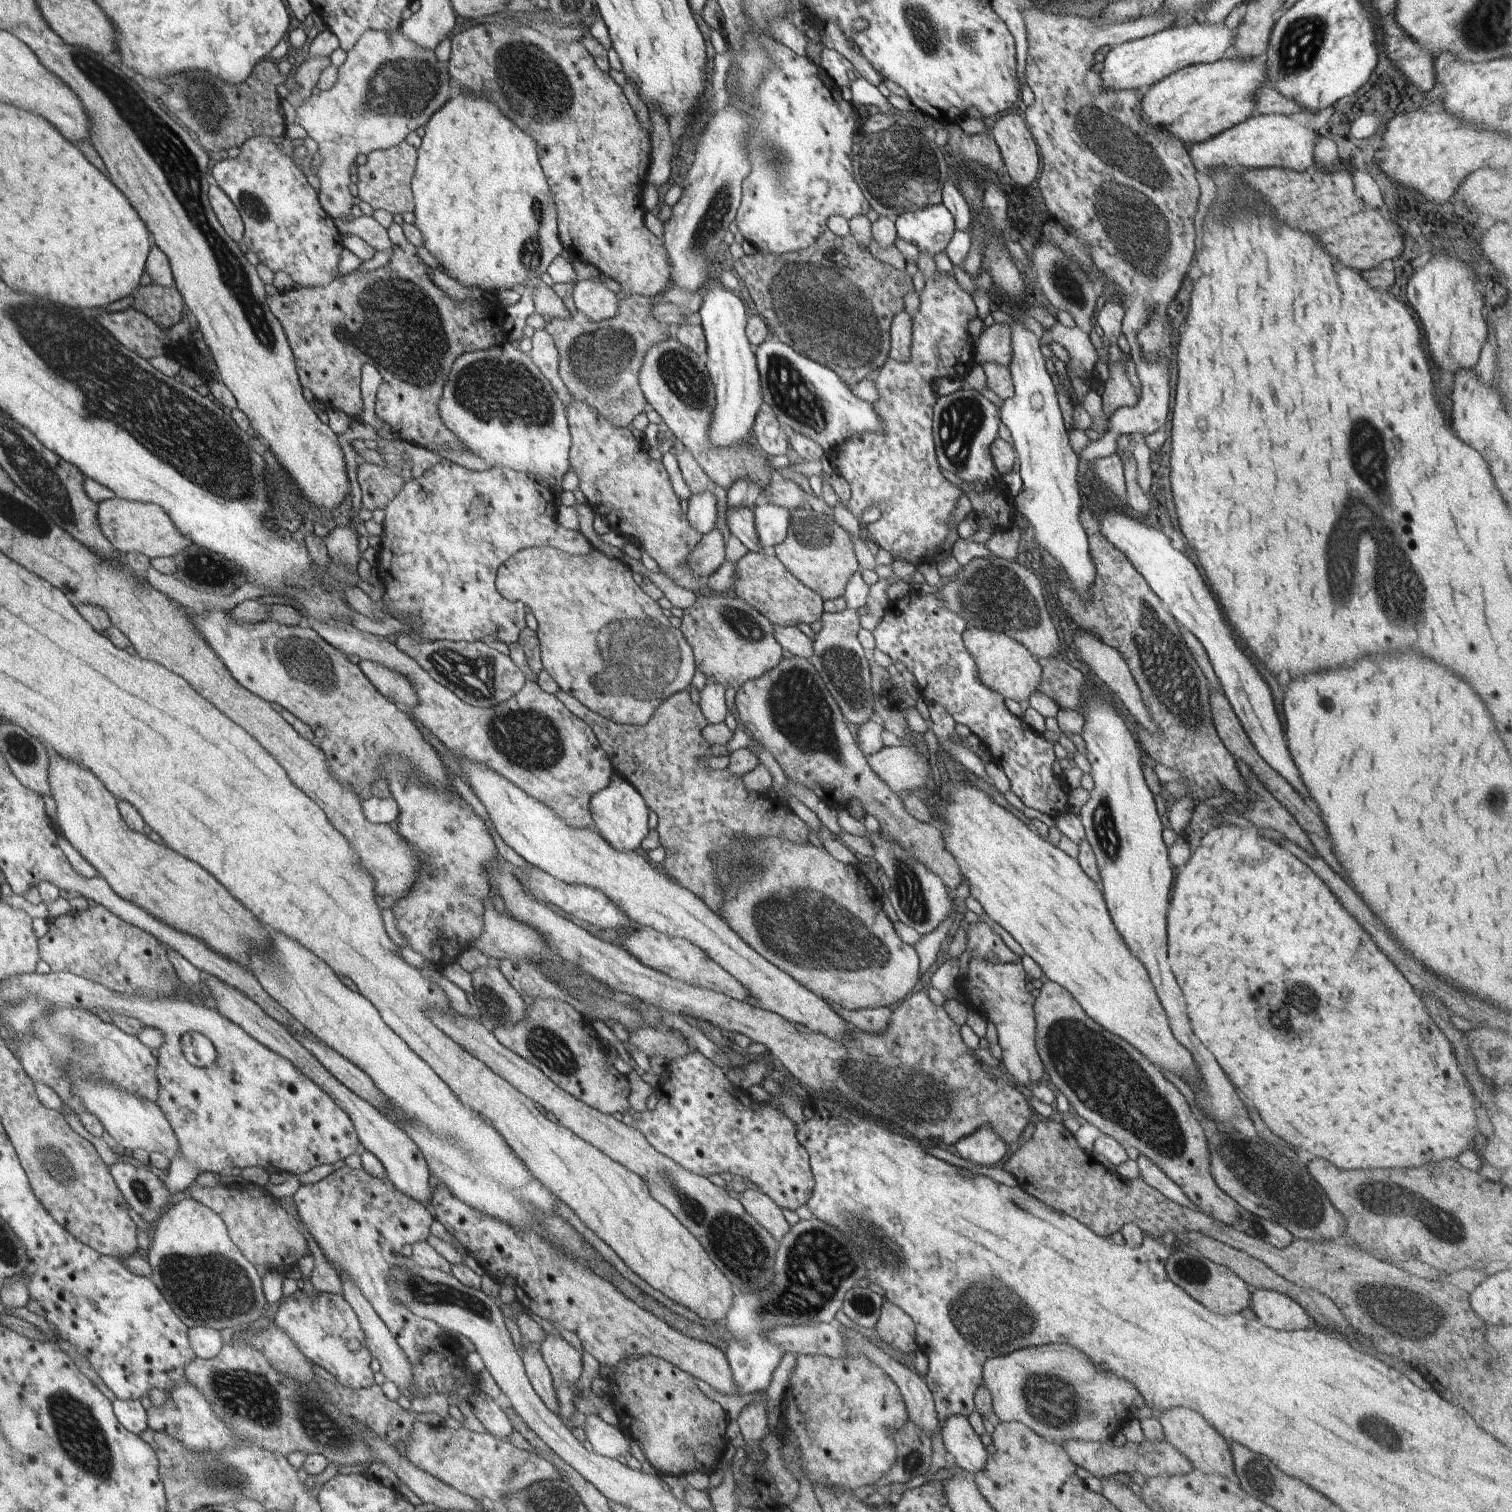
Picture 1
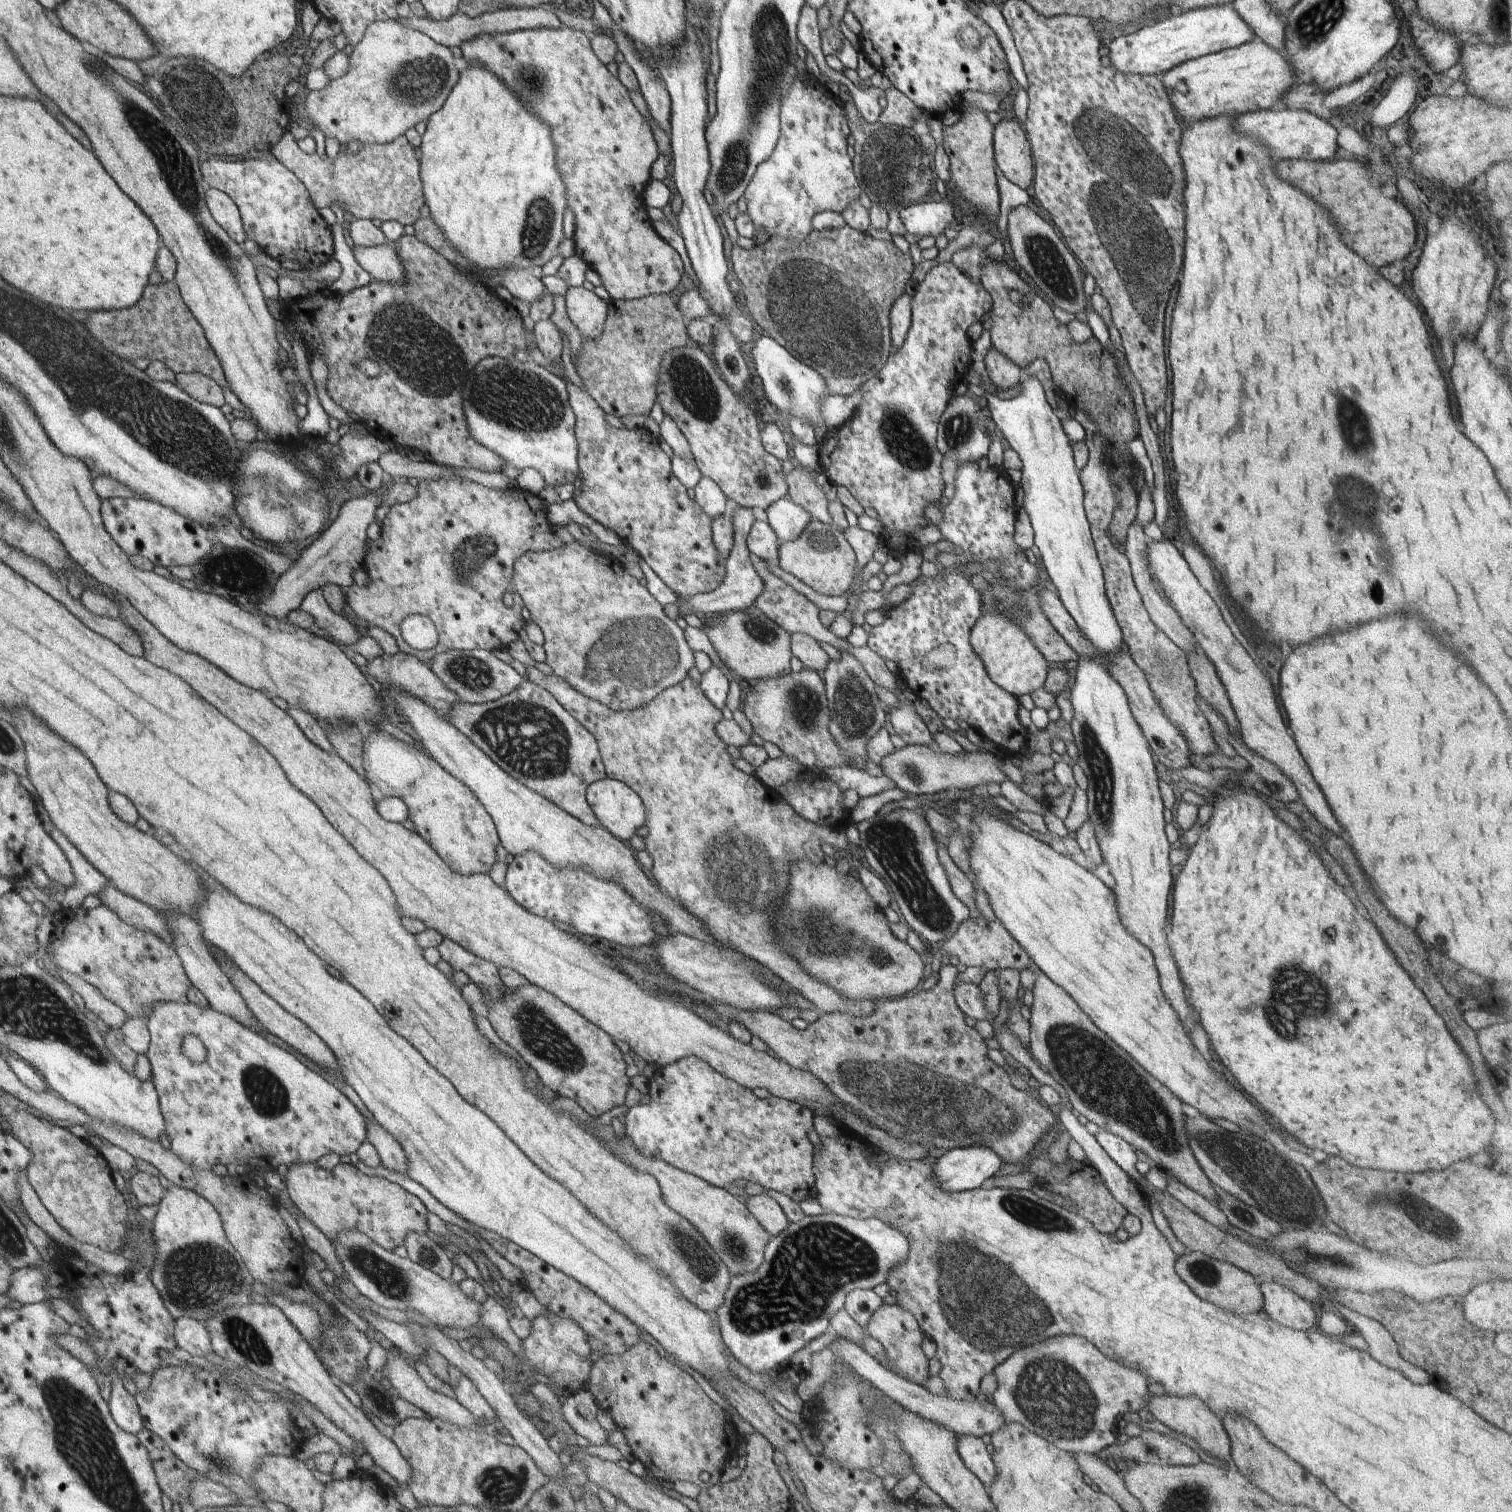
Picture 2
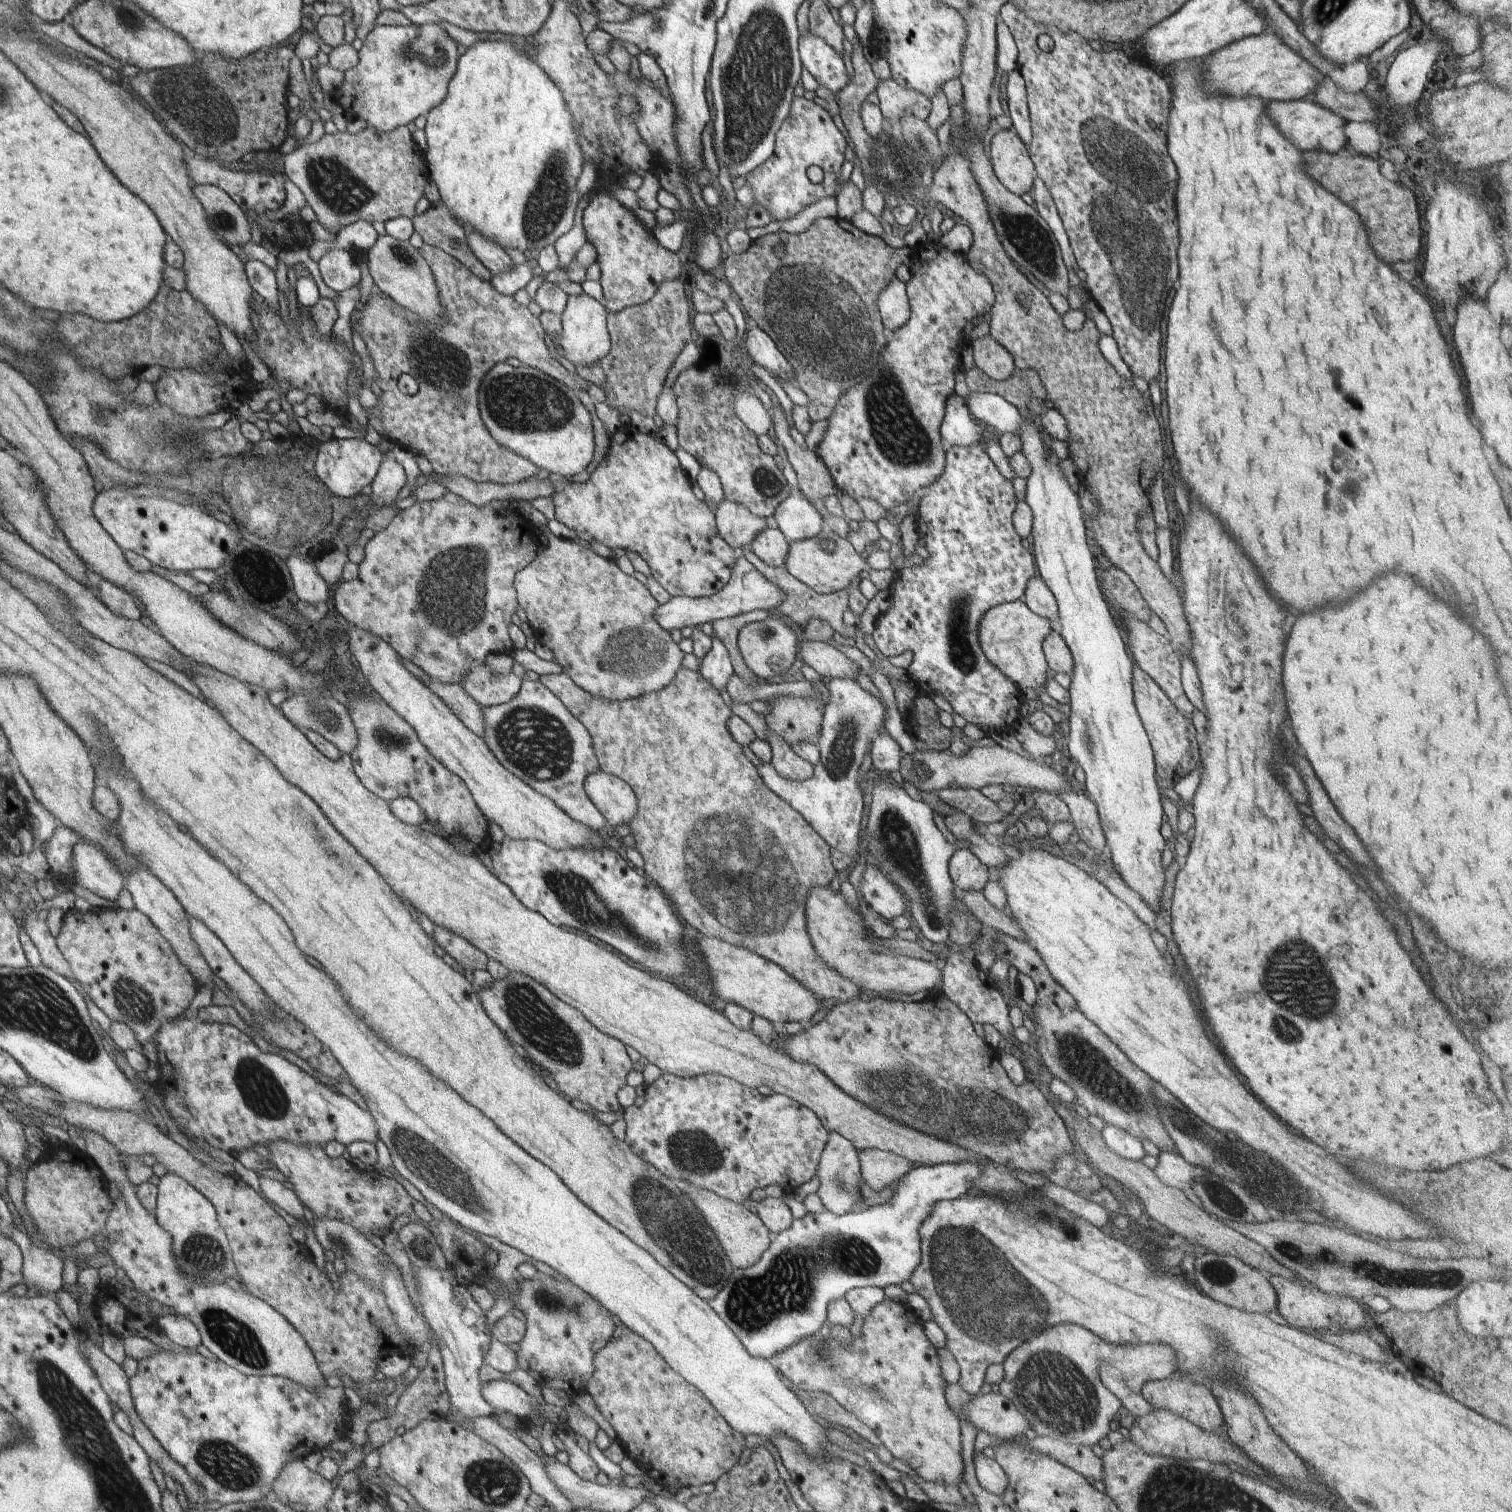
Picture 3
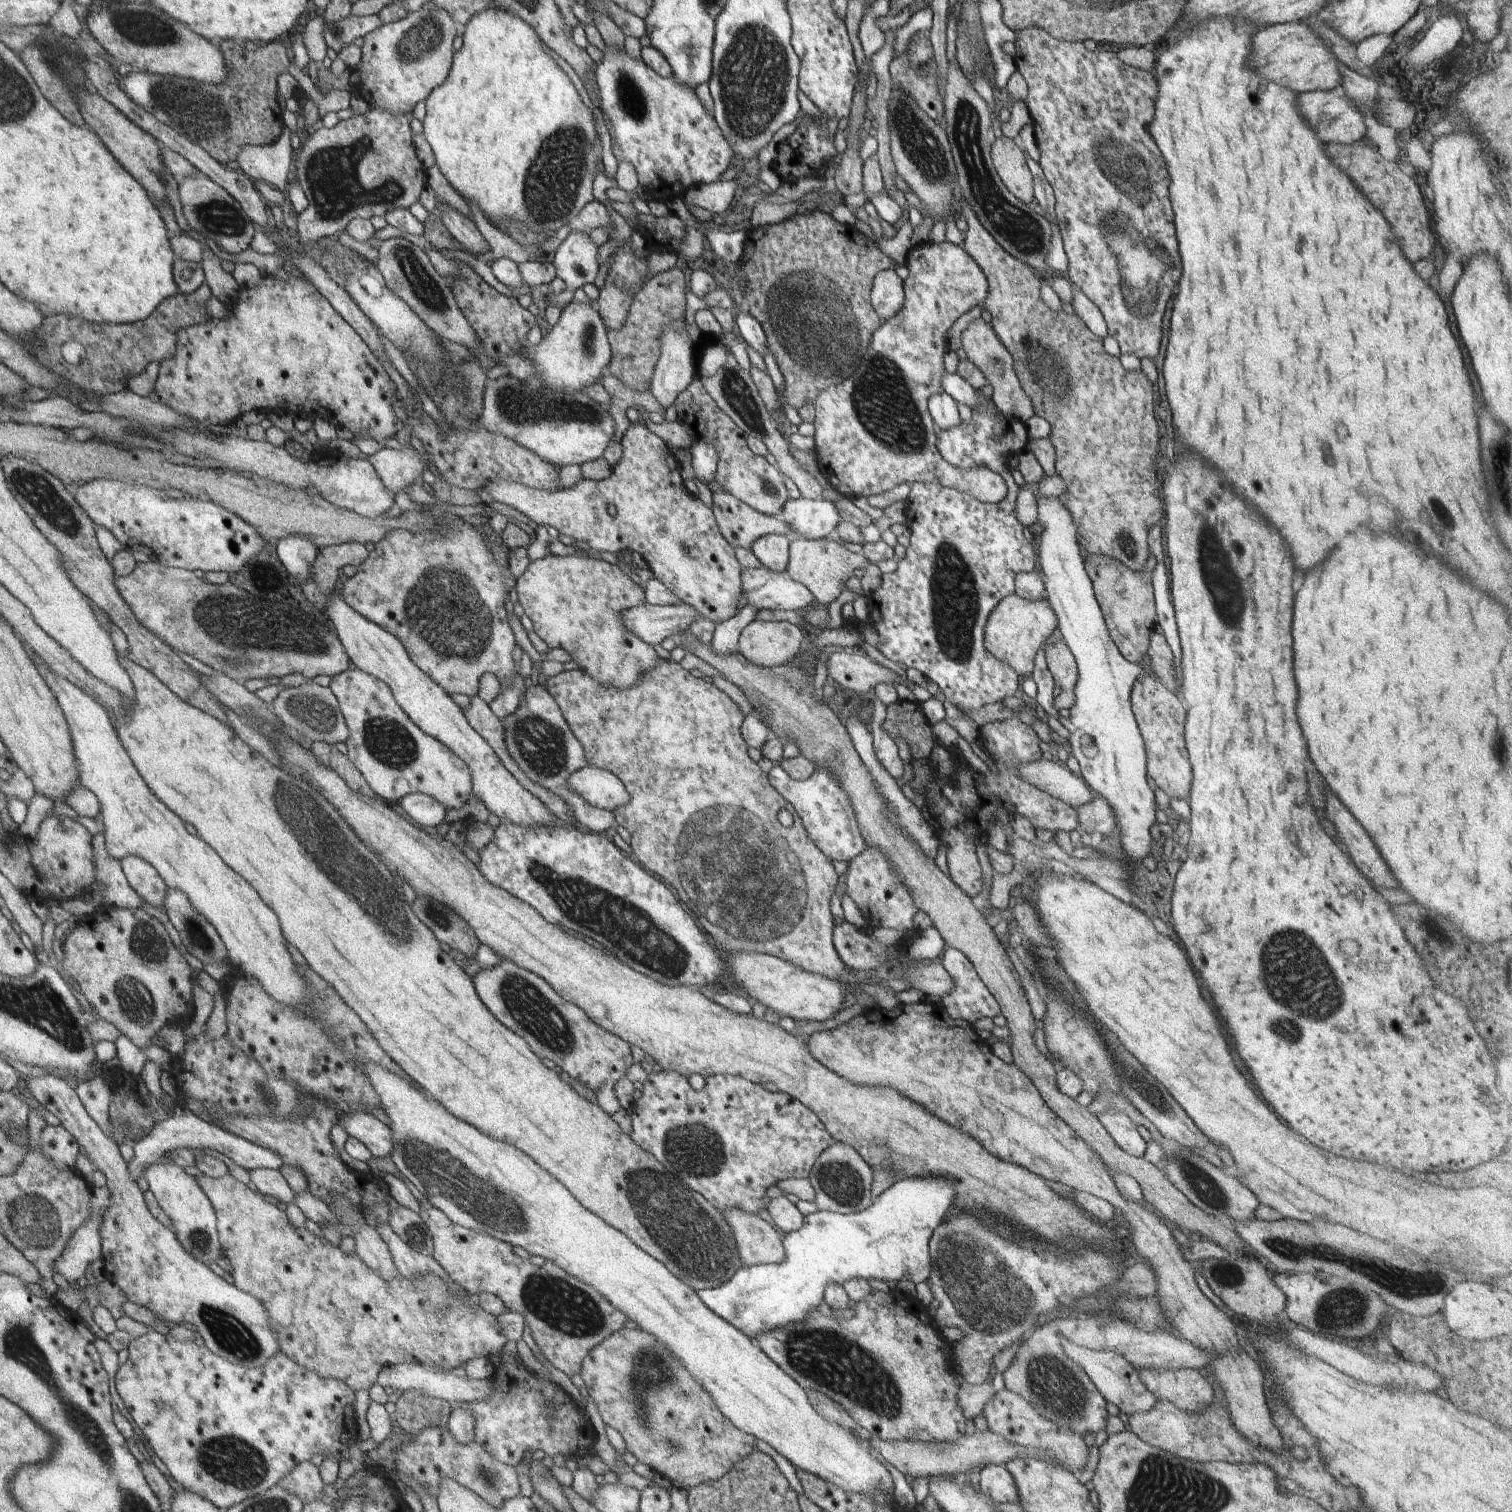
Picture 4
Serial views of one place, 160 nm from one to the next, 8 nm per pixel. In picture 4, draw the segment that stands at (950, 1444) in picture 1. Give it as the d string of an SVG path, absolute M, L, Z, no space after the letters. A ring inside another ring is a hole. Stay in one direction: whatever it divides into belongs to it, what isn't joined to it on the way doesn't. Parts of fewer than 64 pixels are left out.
M989 1464L980 1471L979 1487L992 1502L1019 1502L1013 1476L1004 1465Z

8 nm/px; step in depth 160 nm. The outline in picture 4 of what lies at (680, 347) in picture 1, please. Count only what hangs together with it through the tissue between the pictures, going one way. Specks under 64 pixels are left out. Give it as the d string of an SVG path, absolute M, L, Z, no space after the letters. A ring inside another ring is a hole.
M699 377L694 378L688 388L677 396L675 404L677 410L676 421L684 426L686 432L690 435L692 444L694 445L697 442L696 437L702 436L704 441L710 442L716 449L718 460L715 480L723 490L758 512L778 516L783 504L789 499L788 490L784 485L784 476L777 466L768 463L766 457L758 456L755 452L752 452L752 449L747 445L747 434L721 408L718 408Z

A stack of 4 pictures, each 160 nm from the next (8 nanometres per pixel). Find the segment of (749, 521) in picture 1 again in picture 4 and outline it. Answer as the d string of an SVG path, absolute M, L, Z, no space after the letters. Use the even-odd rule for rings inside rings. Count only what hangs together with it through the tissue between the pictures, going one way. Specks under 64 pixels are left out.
M774 533L758 538L750 549L762 566L782 574L787 570L789 543L787 537Z

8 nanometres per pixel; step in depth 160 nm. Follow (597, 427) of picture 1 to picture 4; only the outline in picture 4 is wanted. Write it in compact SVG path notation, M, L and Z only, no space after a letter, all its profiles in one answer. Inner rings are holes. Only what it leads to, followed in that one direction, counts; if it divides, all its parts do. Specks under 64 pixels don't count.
M632 423L621 441L622 456L612 466L610 476L602 480L582 479L574 486L557 491L538 492L532 487L498 479L484 488L495 501L504 502L525 514L536 524L550 524L556 530L576 538L586 548L614 552L638 552L646 560L653 576L683 603L691 604L712 621L728 619L741 596L741 572L733 547L722 536L712 509L686 490L680 477L681 467L666 442L644 425Z

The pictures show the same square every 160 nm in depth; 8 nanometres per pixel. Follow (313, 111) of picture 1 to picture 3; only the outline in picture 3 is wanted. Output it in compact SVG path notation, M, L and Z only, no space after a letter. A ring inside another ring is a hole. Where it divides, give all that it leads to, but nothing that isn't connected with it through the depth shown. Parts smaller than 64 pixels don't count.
M384 25L374 27L363 46L358 51L359 61L353 68L345 72L346 86L336 90L333 98L343 110L348 120L356 117L366 121L368 126L384 132L392 132L394 128L415 122L420 115L427 117L432 108L439 106L447 96L448 84L456 73L458 50L454 40L440 30L438 26L422 25Z

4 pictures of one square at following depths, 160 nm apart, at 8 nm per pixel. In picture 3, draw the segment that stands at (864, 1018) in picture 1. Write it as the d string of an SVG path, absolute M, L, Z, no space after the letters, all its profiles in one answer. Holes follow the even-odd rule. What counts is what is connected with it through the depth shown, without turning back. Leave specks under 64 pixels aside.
M681 667L676 672L675 680L672 680L668 687L662 688L657 692L648 692L638 698L630 698L620 701L607 700L606 698L597 698L591 693L586 692L572 681L567 673L540 675L538 681L547 686L560 701L567 706L572 714L589 730L595 755L598 757L601 771L613 776L618 776L626 781L628 785L632 784L635 795L638 796L639 808L636 810L636 816L628 822L631 835L636 844L634 849L640 853L644 860L644 870L650 880L654 880L660 886L660 889L672 899L674 907L678 908L678 913L682 920L688 923L688 928L695 928L700 932L700 936L708 939L722 940L728 942L728 945L739 945L740 948L746 948L774 964L778 964L786 974L798 980L804 988L808 988L818 1000L836 1000L838 1003L854 1000L858 996L864 995L852 980L840 976L836 970L833 970L816 954L808 926L806 926L806 900L808 892L812 888L828 888L832 880L837 877L837 871L832 865L831 848L820 838L814 828L811 828L806 820L790 804L787 804L782 798L779 798L768 786L764 784L760 772L744 755L743 745L732 738L728 724L726 722L732 718L733 712L731 706L724 701L720 691L716 690L702 674L692 672Z

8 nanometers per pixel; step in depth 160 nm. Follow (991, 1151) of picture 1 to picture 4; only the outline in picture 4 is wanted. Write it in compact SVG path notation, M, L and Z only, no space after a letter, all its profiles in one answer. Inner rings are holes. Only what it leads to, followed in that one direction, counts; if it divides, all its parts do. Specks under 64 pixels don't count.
M946 1175L900 1179L860 1212L843 1215L818 1210L806 1215L800 1228L782 1235L785 1255L779 1263L741 1266L724 1284L696 1292L712 1312L756 1341L759 1334L804 1320L810 1310L818 1308L824 1298L824 1288L828 1285L843 1286L852 1279L870 1280L871 1277L892 1286L899 1280L910 1280L914 1284L927 1282L931 1273L928 1241L946 1211L952 1208L954 1200L955 1186Z

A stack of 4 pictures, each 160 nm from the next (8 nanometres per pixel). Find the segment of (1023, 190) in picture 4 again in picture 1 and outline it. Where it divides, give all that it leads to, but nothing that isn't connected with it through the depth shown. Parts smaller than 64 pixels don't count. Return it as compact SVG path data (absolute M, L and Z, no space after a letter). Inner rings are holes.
M1009 113L1006 116L999 117L994 123L991 134L1003 158L1003 173L1008 174L1012 182L1016 182L1016 184L1022 184L1022 186L1032 184L1038 178L1041 158L1039 146L1034 140L1027 122L1022 120L1018 114Z

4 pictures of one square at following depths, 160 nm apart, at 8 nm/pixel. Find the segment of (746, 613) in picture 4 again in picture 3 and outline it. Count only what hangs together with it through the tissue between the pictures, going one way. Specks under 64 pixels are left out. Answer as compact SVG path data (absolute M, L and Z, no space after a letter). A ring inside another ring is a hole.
M712 636L711 650L704 656L702 666L699 667L698 672L716 690L722 692L724 689L727 689L727 681L734 674L734 670L728 650L718 636Z

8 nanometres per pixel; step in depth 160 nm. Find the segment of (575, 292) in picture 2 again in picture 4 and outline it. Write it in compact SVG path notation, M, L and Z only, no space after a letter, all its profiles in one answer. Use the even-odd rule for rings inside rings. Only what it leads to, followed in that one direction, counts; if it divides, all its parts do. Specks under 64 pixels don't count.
M574 298L562 309L559 322L552 327L550 333L542 337L539 344L527 346L514 355L500 357L499 364L507 366L508 375L522 380L535 380L535 385L566 389L569 393L582 391L582 388L598 380L602 368L611 362L611 342L606 338L604 323L603 317L590 303Z

